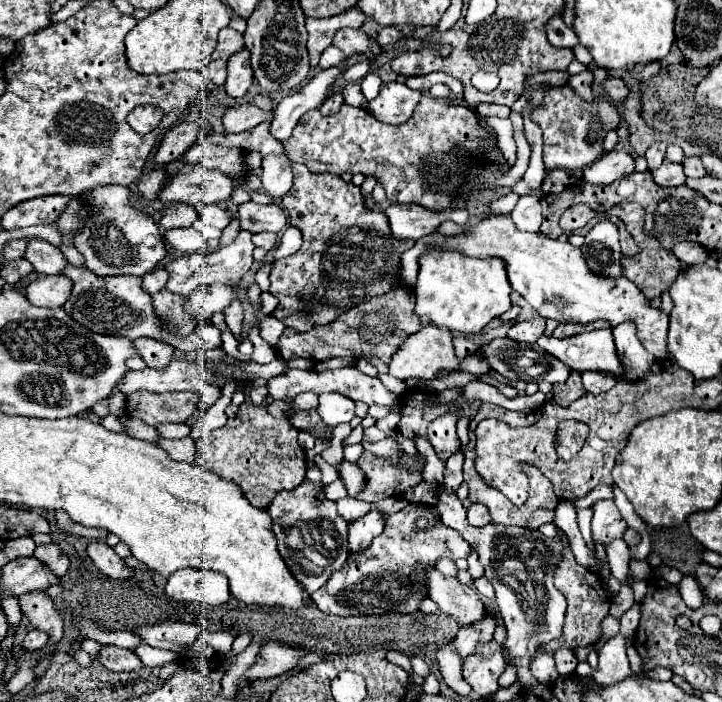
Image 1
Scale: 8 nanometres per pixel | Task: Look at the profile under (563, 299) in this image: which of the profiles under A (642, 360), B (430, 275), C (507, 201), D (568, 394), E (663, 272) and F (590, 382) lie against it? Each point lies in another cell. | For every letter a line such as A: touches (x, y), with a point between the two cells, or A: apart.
A: touches (637, 336)
B: touches (465, 255)
C: touches (500, 213)
D: apart
E: touches (637, 287)
F: apart

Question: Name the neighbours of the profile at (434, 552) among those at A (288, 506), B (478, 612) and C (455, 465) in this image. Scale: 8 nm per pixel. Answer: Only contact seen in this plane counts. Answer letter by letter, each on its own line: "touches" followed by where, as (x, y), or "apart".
A: touches (331, 575)
B: touches (425, 581)
C: apart

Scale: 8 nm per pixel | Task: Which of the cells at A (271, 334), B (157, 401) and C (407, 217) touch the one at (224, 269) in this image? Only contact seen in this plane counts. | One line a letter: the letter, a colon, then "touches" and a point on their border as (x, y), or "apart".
A: apart
B: apart
C: apart

